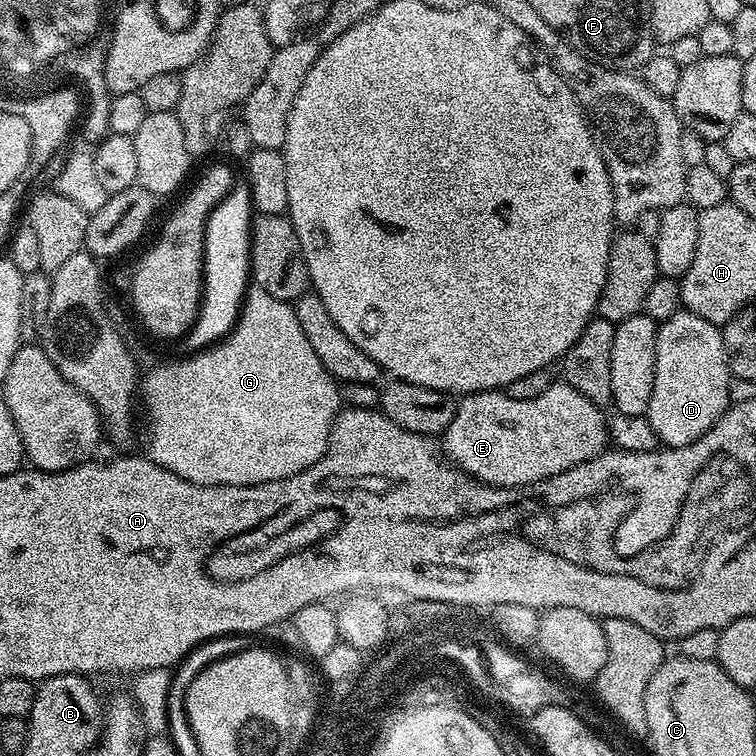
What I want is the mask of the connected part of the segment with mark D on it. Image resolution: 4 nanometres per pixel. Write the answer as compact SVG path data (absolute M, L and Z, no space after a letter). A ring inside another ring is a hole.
M687 310L663 321L658 327L654 358L654 394L650 394L646 413L661 445L681 448L693 444L712 429L714 422L730 407L729 383L724 334L717 325Z

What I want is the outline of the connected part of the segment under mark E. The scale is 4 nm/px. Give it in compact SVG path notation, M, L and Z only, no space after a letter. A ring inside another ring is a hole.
M563 382L552 383L546 390L542 390L542 394L538 394L538 398L522 398L521 400L518 398L510 398L500 390L474 392L465 395L463 399L457 403L454 422L450 422L450 426L442 434L442 452L451 463L455 464L456 467L460 469L460 471L467 472L472 479L480 480L483 484L490 485L491 488L527 489L529 486L542 482L554 474L562 474L582 462L590 462L590 458L599 456L601 452L609 447L608 420L606 416L603 416L600 412L603 412L601 405L590 402L590 398L582 398L582 394L578 394L578 390L574 390L570 385Z

